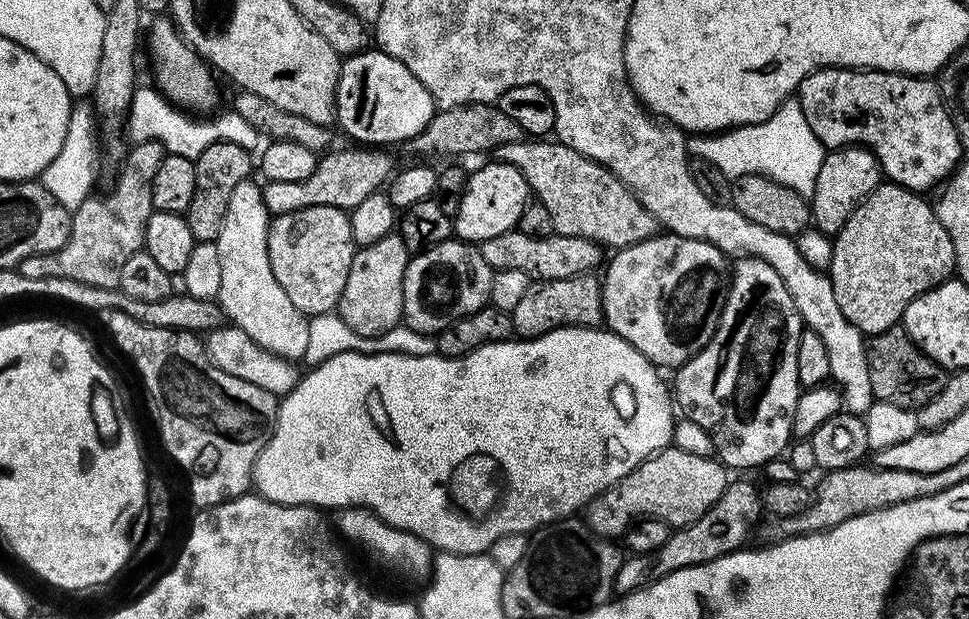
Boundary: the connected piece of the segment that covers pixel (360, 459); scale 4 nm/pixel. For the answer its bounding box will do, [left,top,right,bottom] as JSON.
[252,327,674,556]

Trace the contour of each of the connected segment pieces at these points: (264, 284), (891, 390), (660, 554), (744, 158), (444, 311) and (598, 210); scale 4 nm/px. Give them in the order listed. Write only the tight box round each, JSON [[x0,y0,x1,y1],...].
[[214,179,310,362],[867,326,946,409],[616,479,762,596],[688,98,826,198],[402,238,493,336],[494,138,657,250]]

